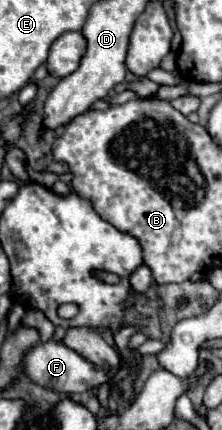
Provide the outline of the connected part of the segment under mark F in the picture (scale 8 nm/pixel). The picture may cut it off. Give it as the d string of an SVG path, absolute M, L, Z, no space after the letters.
M54 340L46 344L38 344L36 348L32 348L32 352L28 352L28 356L24 356L24 372L32 382L64 394L88 392L92 388L100 388L102 384L110 382L106 370L96 368L92 362L84 360L78 352L74 352L64 344L56 344Z

